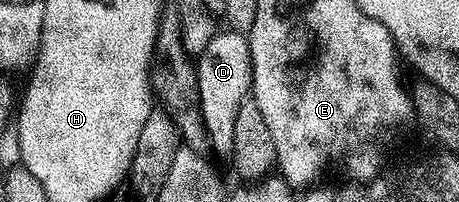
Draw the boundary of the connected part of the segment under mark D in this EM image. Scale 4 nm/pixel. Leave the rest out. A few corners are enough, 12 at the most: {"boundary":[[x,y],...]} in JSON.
{"boundary":[[218,31],[197,58],[212,151],[232,155],[253,84],[250,39]]}

